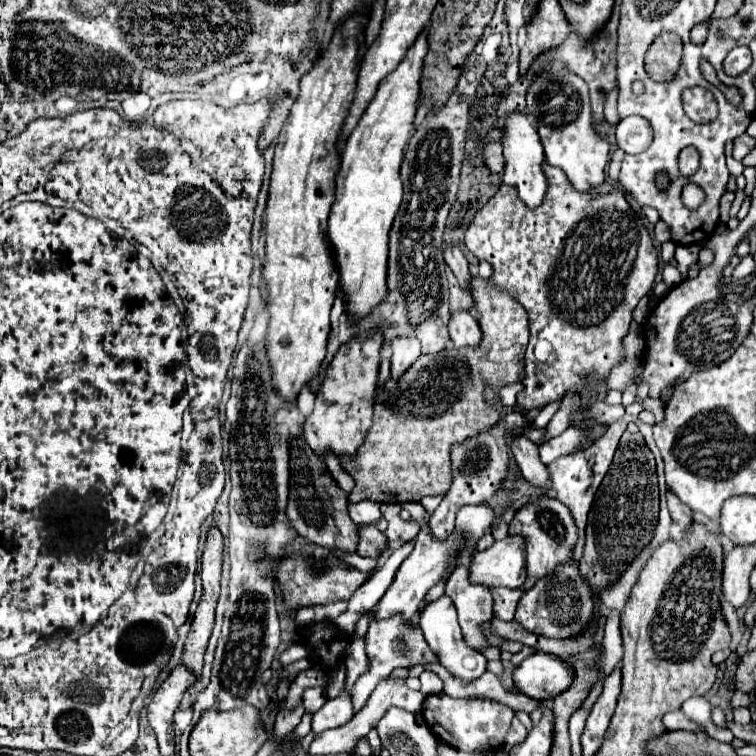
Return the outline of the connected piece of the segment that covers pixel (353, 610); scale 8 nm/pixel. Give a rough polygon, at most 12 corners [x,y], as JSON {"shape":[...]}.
{"shape":[[414,540],[402,544],[348,600],[334,624],[354,634],[364,612],[372,612]]}

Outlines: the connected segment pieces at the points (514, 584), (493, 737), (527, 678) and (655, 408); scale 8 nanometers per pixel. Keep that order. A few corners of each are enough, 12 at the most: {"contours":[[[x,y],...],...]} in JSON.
{"contours":[[[506,536],[470,560],[470,582],[522,588],[522,536]],[[424,700],[438,740],[474,752],[504,744],[514,710],[490,700]],[[534,652],[512,674],[534,700],[562,694],[574,680],[558,656]],[[646,398],[644,406],[656,416],[656,422],[664,420],[662,400]]]}

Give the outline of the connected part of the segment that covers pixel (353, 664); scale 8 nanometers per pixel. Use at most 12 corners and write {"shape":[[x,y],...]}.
{"shape":[[352,636],[344,656],[348,690],[368,668],[364,636]]}

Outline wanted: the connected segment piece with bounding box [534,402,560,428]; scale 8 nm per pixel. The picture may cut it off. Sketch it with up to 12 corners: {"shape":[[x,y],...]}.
{"shape":[[560,402],[544,406],[536,414],[534,424],[538,428],[550,422],[550,418],[556,414]]}

